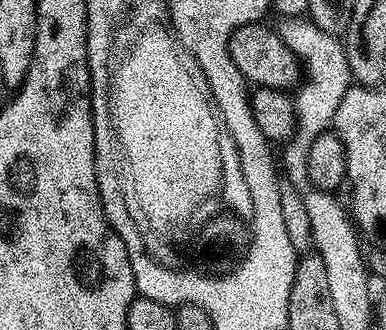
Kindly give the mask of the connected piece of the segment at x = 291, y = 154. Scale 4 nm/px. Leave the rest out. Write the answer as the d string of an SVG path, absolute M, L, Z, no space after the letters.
M286 16L280 21L280 23L281 25L276 25L275 31L277 35L280 36L283 43L285 43L285 45L287 45L289 49L297 55L298 60L301 61L303 83L295 92L297 130L294 132L293 137L291 137L284 145L285 153L283 153L282 156L280 153L279 160L283 165L283 168L283 163L285 163L286 170L294 176L290 177L292 177L294 181L301 182L305 180L307 150L311 146L311 142L315 142L315 138L319 133L326 131L326 129L332 125L335 110L339 110L339 102L343 102L343 94L347 94L347 90L351 87L351 77L348 68L348 59L345 57L345 45L340 39L338 39L338 37L327 34L323 30L319 30L319 26L315 26L312 20L308 18Z

